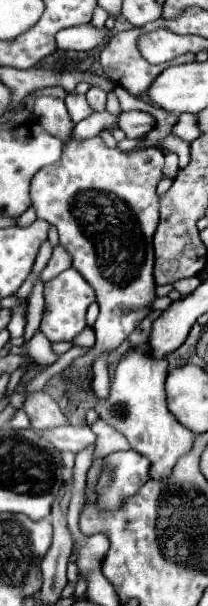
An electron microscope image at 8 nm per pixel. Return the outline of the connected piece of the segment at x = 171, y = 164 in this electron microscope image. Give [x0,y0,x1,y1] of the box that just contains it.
[162,154,180,180]

